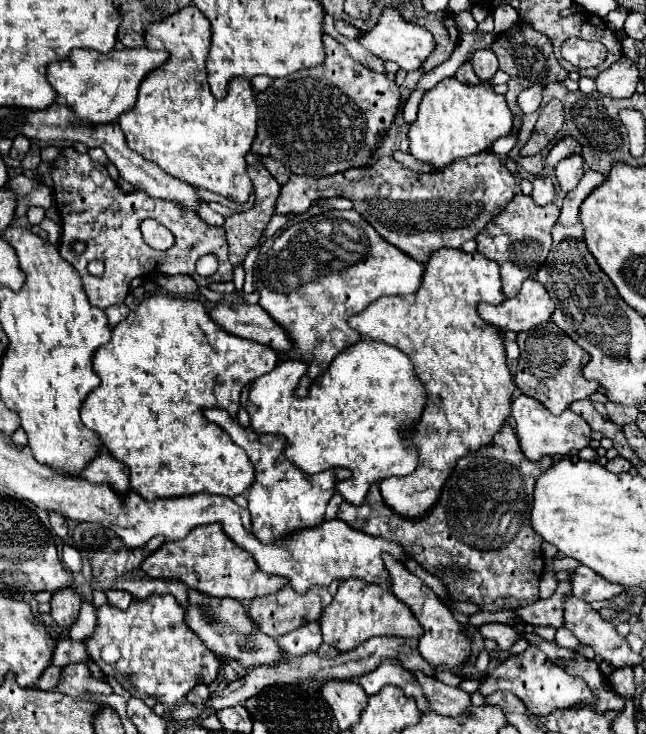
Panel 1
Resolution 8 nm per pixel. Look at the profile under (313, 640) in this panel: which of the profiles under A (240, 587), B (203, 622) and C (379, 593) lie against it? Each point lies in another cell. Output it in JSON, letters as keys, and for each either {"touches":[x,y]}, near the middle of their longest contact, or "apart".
{"A":"apart","B":{"touches":[279,646]},"C":{"touches":[320,631]}}

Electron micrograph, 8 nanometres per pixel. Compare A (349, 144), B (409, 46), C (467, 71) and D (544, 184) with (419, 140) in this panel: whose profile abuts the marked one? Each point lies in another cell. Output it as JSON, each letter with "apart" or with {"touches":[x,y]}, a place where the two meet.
{"A":"apart","B":"apart","C":{"touches":[465,82]},"D":"apart"}

